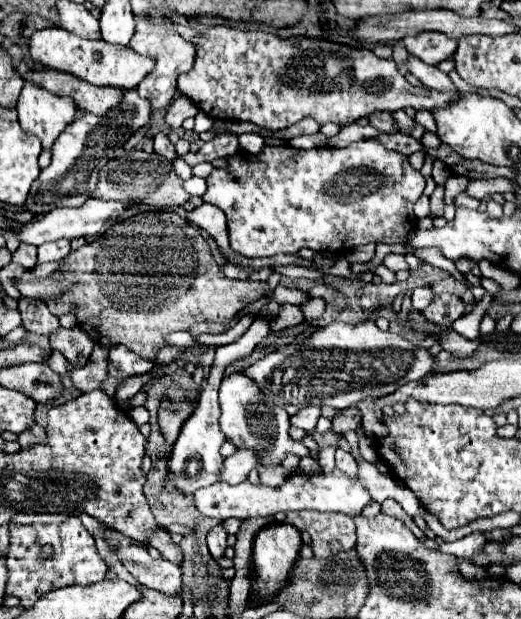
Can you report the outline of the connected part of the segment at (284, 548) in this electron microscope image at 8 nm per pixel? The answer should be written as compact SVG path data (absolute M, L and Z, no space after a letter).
M269 525L261 529L255 537L255 547L253 547L253 591L255 597L267 599L275 595L279 589L283 589L289 581L289 571L293 569L293 563L299 557L301 549L301 533L291 527L291 525Z

